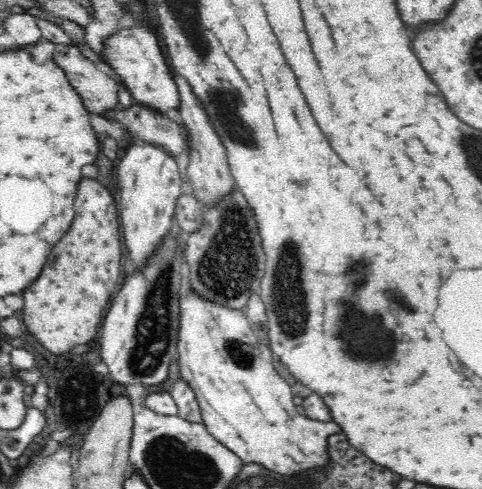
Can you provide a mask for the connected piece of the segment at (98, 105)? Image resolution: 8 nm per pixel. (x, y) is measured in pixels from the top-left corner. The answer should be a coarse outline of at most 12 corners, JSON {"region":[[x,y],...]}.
{"region":[[54,45],[53,60],[92,114],[119,108],[120,83],[82,56]]}

